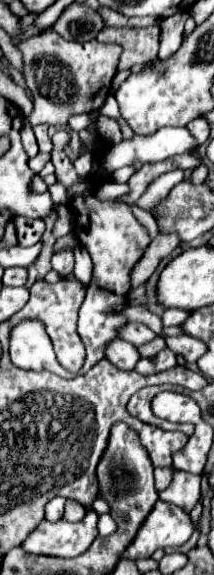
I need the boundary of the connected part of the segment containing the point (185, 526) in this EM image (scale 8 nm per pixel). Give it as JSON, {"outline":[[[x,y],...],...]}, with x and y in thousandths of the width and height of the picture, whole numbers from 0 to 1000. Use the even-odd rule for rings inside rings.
{"outline":[[[734,871],[715,889],[650,917],[631,937],[565,962],[565,972],[696,972],[734,955],[846,951],[893,927],[902,913],[855,885],[771,871]]]}

